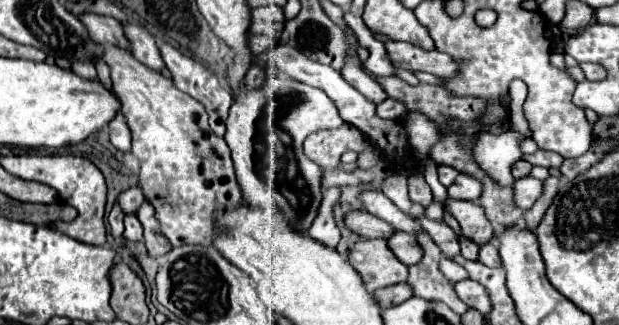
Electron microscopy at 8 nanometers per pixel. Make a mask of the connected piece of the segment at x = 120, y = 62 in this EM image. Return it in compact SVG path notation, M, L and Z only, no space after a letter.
M106 46L102 60L110 66L112 88L122 100L122 114L132 132L132 154L140 160L140 186L156 208L162 234L172 246L210 246L216 236L214 216L218 210L236 208L242 200L228 144L210 132L206 110L198 100L178 92L170 78L138 64L132 52Z

